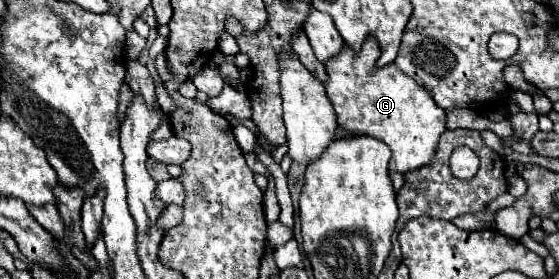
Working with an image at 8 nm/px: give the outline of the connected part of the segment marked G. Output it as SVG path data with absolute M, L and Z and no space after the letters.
M366 40L366 48L354 56L350 48L342 48L334 60L328 60L326 92L338 114L338 124L356 134L382 140L392 150L390 170L406 174L430 166L440 136L446 132L446 112L436 106L422 86L402 74L394 64L376 68L381 50L374 40Z

